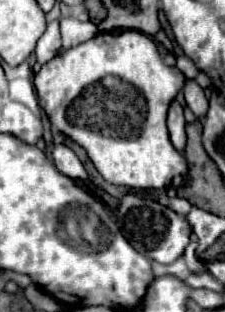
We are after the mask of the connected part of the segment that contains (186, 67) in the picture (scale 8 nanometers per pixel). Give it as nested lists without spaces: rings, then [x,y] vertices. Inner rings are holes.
[[[181,54],[181,56],[177,58],[177,68],[179,68],[187,78],[195,78],[197,72],[199,72],[197,66],[195,66],[195,64],[185,56],[185,54]]]

